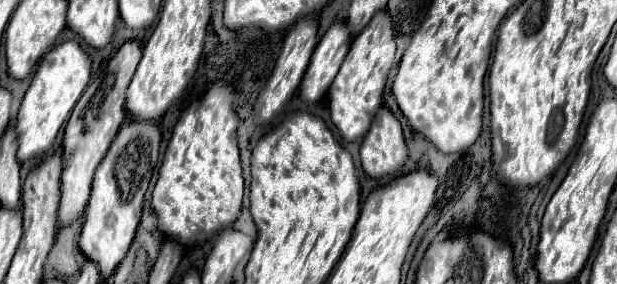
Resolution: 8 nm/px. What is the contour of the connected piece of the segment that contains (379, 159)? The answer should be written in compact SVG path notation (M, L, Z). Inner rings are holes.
M380 108L360 146L362 170L372 178L394 174L406 162L402 126L388 108Z

